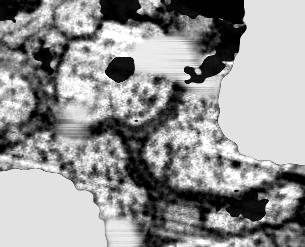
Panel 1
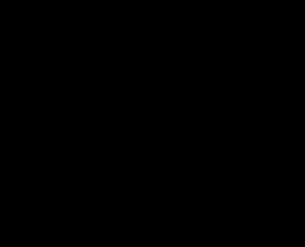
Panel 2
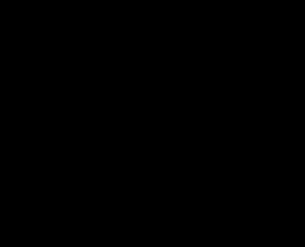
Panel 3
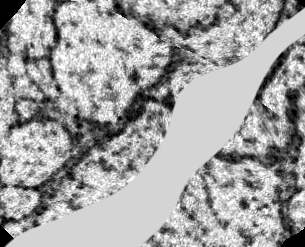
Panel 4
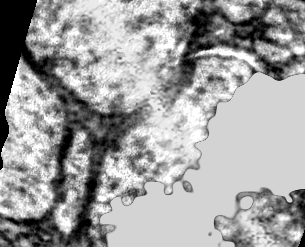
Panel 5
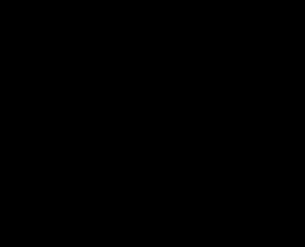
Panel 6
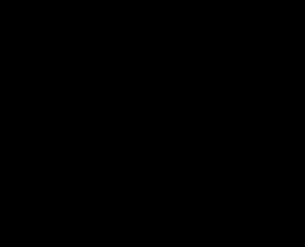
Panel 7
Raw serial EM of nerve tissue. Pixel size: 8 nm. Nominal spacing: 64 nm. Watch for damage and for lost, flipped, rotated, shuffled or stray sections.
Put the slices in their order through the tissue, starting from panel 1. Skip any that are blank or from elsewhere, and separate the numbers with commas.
1, 4, 5

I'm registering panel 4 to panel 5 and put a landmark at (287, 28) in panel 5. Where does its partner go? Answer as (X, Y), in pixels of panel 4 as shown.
(22, 93)

